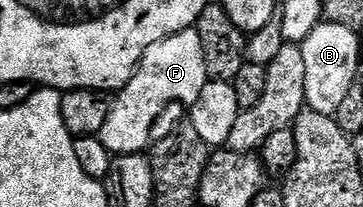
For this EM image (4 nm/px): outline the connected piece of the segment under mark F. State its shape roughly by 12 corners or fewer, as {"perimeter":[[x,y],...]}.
{"perimeter":[[197,27],[148,46],[98,140],[145,153],[169,104],[208,83]]}

